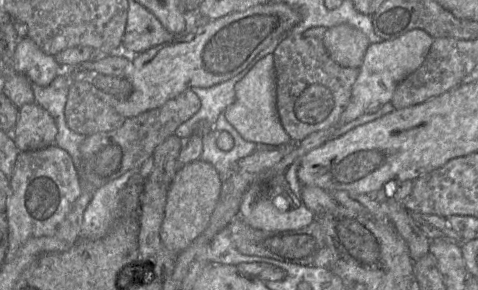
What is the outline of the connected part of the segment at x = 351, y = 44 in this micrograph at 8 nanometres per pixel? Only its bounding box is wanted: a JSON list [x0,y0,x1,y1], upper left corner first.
[322,23,371,68]

